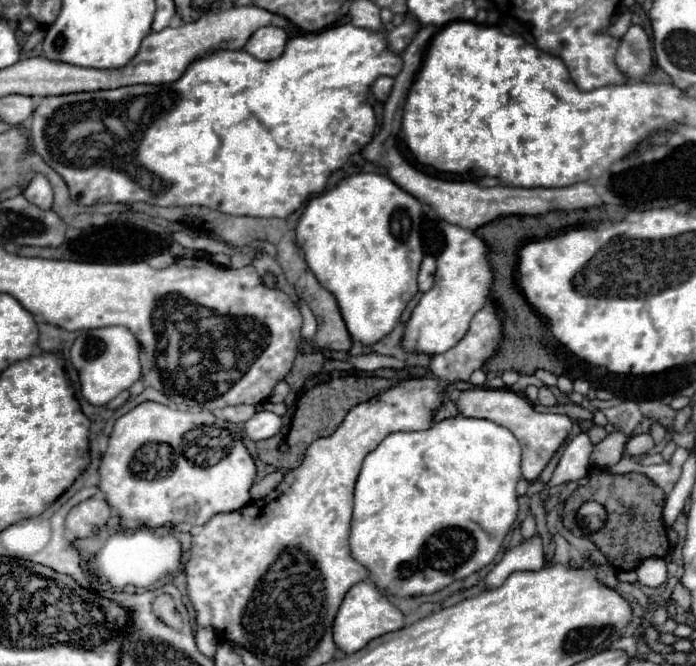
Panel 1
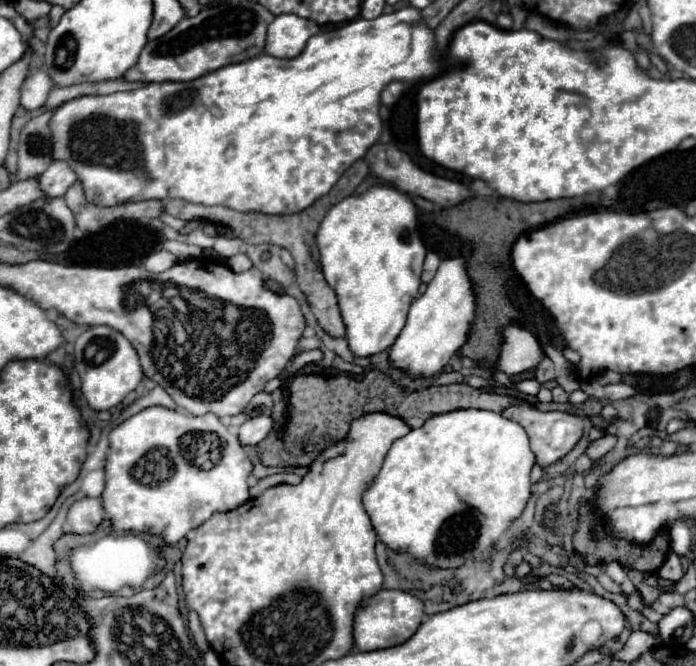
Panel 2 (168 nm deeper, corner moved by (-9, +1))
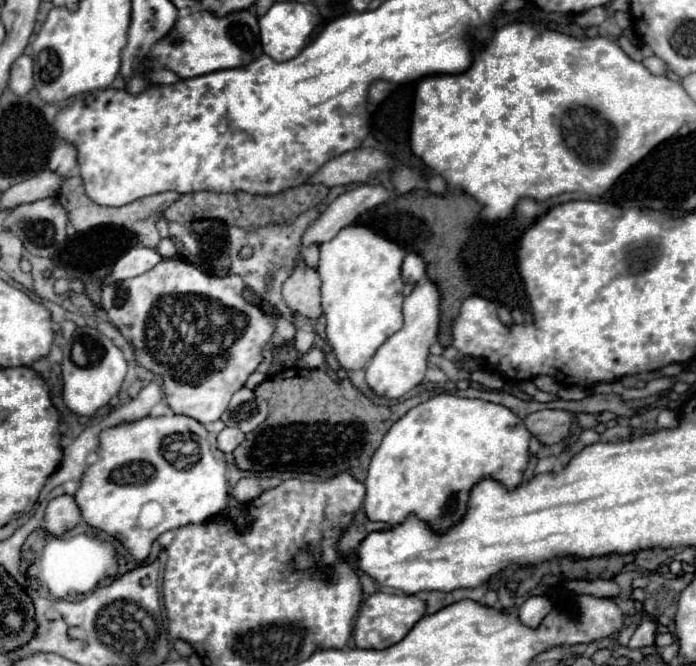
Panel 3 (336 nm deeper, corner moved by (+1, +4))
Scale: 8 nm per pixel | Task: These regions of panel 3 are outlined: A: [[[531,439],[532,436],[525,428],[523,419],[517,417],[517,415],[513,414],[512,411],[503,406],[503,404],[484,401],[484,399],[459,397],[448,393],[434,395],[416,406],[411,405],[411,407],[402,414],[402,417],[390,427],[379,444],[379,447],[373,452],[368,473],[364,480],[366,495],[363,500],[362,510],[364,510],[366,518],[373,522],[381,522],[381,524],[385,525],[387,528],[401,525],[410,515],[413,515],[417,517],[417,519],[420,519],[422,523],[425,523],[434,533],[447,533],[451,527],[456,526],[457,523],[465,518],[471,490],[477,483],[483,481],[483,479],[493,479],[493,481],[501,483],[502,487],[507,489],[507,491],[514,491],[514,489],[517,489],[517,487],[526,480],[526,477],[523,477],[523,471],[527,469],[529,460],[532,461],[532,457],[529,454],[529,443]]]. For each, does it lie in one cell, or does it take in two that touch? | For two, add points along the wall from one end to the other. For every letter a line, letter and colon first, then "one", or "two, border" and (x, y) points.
A: one

